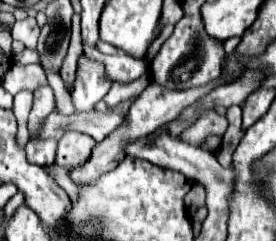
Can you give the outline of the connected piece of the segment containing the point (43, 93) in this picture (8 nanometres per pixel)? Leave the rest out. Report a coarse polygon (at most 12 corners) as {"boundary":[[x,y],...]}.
{"boundary":[[50,86],[34,92],[34,106],[28,120],[30,138],[38,122],[54,110],[54,94]]}

